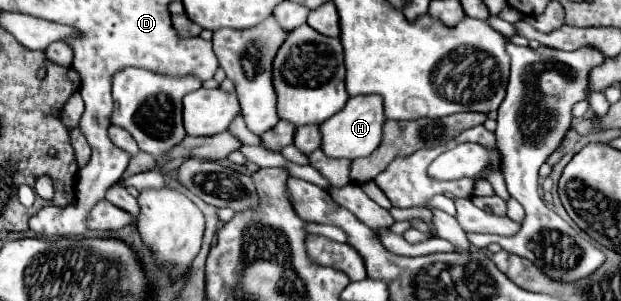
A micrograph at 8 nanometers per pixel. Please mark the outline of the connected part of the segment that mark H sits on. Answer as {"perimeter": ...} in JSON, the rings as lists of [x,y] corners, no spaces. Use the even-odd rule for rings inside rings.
{"perimeter":[[[355,96],[349,98],[343,110],[339,110],[335,116],[325,120],[321,124],[321,134],[323,134],[323,144],[321,150],[329,158],[347,158],[355,160],[361,156],[369,156],[379,148],[381,138],[383,138],[383,98],[381,96]]]}

